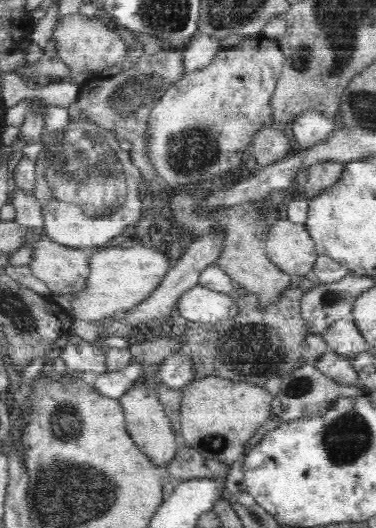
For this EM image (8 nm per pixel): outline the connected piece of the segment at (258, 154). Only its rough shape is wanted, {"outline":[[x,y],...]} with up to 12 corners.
{"outline":[[263,127],[251,145],[258,167],[291,151],[283,128]]}

